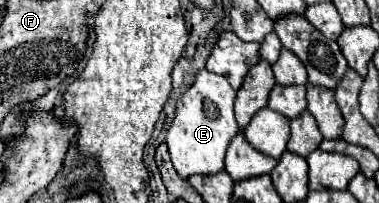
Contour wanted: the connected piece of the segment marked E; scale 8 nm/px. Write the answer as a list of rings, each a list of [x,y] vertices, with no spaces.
[[[207,69],[197,73],[191,89],[179,99],[177,115],[167,131],[169,155],[181,179],[189,179],[191,175],[217,175],[225,169],[225,153],[233,137],[239,133],[233,105],[235,91],[225,81],[225,77],[209,73]]]

